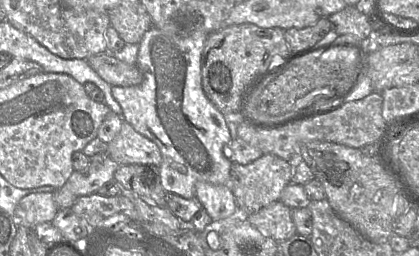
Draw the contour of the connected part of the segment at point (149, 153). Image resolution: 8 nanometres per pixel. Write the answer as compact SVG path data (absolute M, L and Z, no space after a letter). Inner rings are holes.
M127 121L115 138L108 143L108 156L118 165L159 165L162 155L159 147L138 133Z

